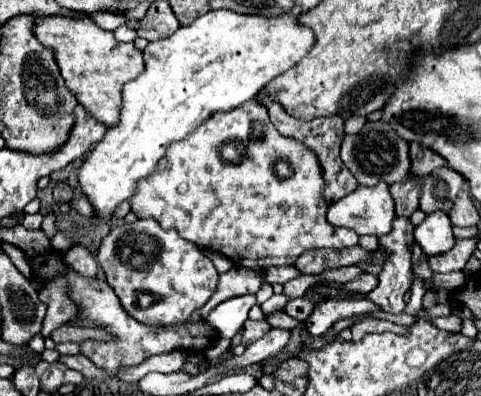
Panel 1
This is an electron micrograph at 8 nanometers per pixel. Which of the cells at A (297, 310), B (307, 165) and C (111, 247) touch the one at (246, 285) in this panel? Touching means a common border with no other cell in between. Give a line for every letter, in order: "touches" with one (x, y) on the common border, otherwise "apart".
A: apart
B: touches (245, 267)
C: touches (209, 298)

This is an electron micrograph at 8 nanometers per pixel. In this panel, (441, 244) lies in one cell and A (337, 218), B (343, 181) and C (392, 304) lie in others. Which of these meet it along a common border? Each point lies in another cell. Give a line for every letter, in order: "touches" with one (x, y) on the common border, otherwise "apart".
A: apart
B: apart
C: touches (413, 235)

